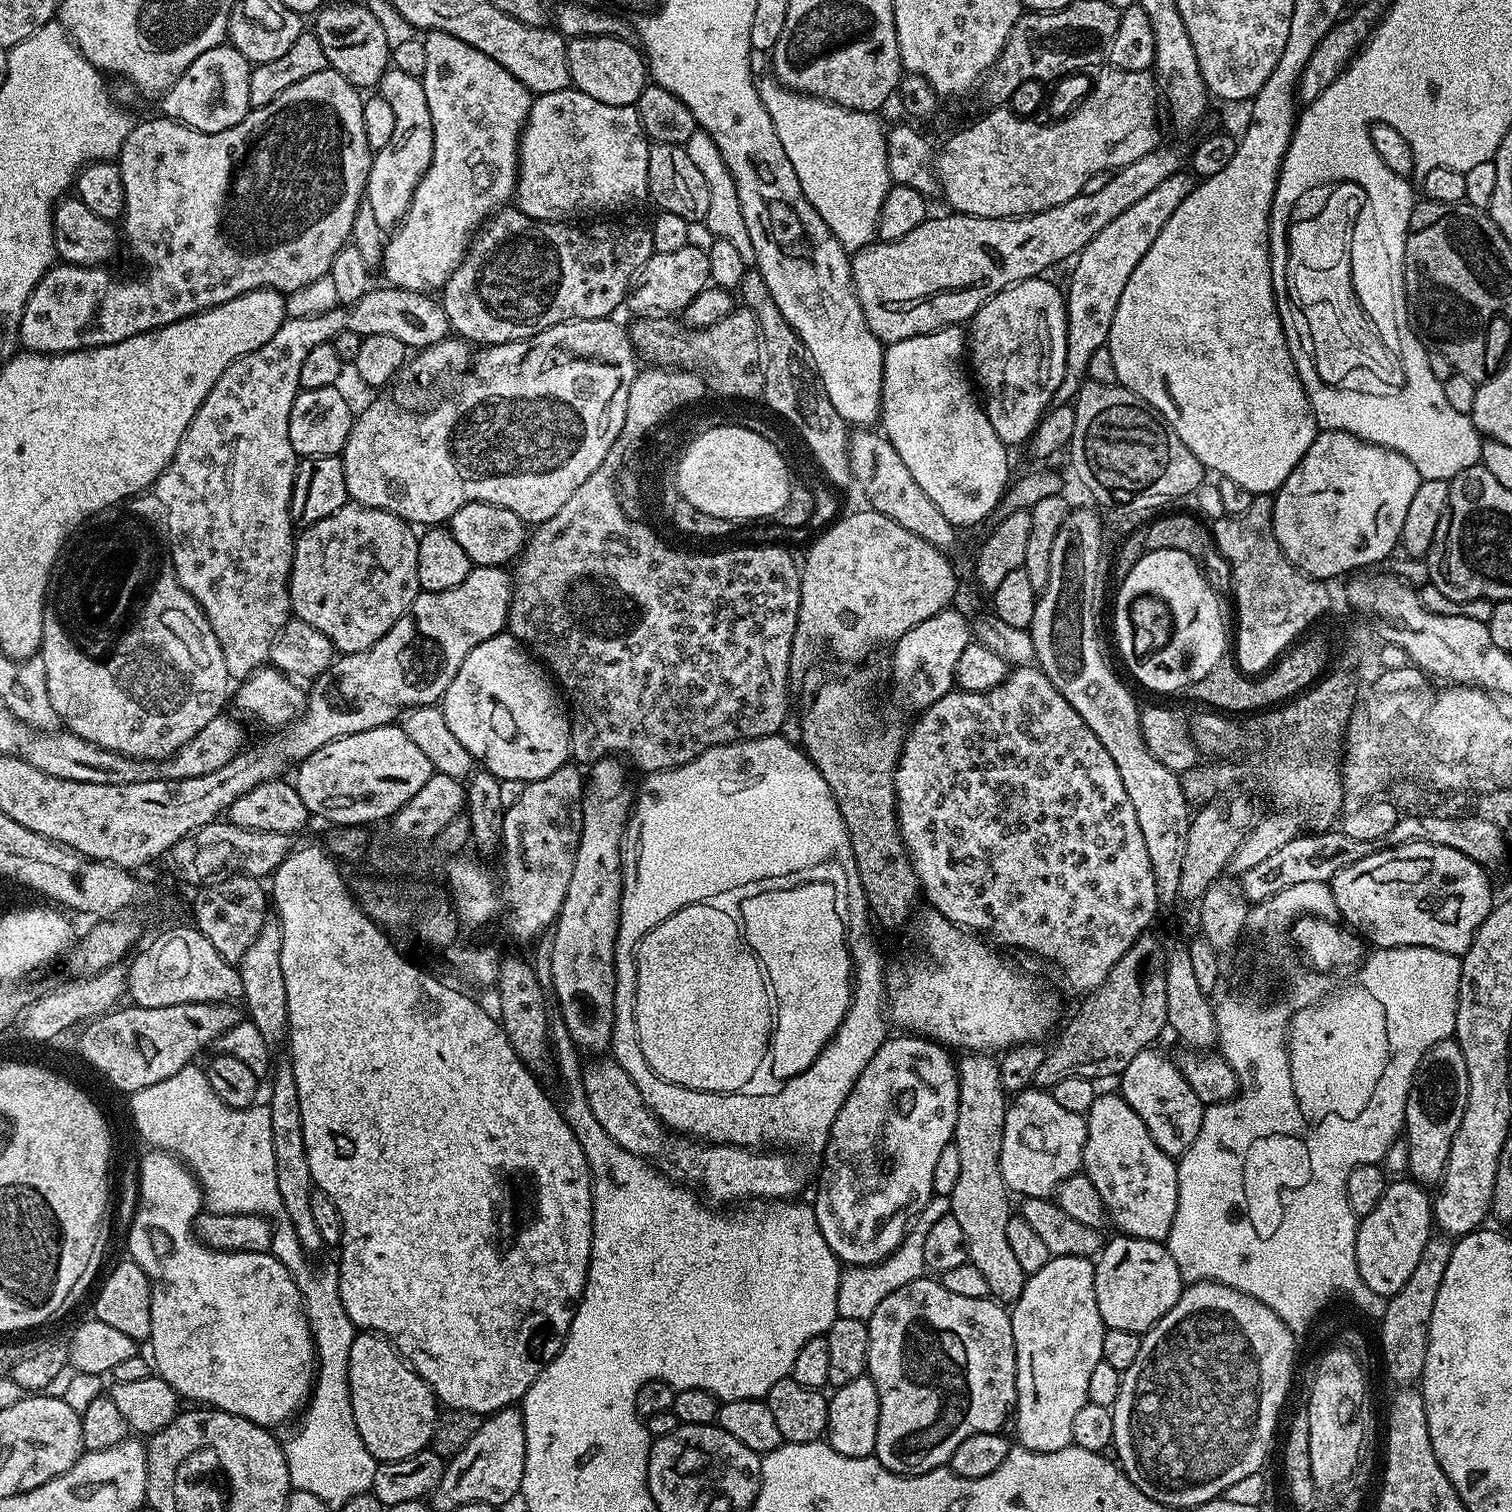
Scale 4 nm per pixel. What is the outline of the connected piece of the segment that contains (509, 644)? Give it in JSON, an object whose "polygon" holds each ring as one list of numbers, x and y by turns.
{"polygon":[[507,630,494,638,486,638,486,642,474,646,474,650,466,654,466,662,458,666,454,682,450,682,443,694,442,711,454,738,470,750,473,761,484,763,481,764,483,771,494,774,499,781,520,779,529,782,546,778,569,763,572,722,565,697,543,663]]}

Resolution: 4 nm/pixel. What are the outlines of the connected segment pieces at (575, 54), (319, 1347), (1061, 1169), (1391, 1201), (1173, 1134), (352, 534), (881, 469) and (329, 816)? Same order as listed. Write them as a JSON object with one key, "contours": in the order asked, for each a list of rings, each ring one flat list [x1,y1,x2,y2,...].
{"contours":[[[577,36,567,45,571,87,610,106,635,105,646,87,646,60,637,45,609,36]],[[287,1218,281,1219,281,1224,273,1227,270,1251,278,1258,278,1262,282,1262,282,1266,286,1266,298,1286,312,1331,312,1343,316,1346,312,1395,308,1397,302,1412,304,1421,289,1440,283,1441,290,1482,293,1489,306,1490,306,1494,322,1498,329,1510,339,1510,346,1506,346,1502,350,1502,350,1498,354,1498,354,1494,372,1491,374,1470,378,1463,370,1450,366,1450,358,1434,348,1389,350,1346,354,1346,358,1329,350,1322,346,1306,342,1306,339,1271,332,1267,319,1272,308,1261,311,1260,309,1253,304,1251,302,1242,298,1242,298,1234]],[[1029,1087,1015,1093,1004,1115,1000,1169,1009,1193,1017,1197,1051,1197,1066,1178,1077,1175,1084,1163,1088,1133,1087,1119,1074,1110,1054,1102,1051,1091]],[[1396,1178,1389,1183,1382,1202,1368,1216,1359,1221,1356,1230,1356,1261,1362,1282,1374,1290,1374,1294,1391,1298,1406,1286,1426,1242,1434,1232,1433,1201,1425,1189,1411,1178]],[[1155,1047,1143,1048,1134,1054,1130,1066,1118,1077,1118,1091,1124,1100,1146,1122,1146,1130,1150,1130,1150,1138,1158,1142,1158,1146,1168,1156,1179,1157,1194,1142,1198,1130,1202,1126,1205,1104,1200,1101,1198,1094,1190,1090,1190,1082,1180,1073,1180,1065,1162,1053,1156,1052]],[[349,502,334,510,330,518,309,524,301,532,304,533,301,536,299,533,294,540,292,573,288,579,295,619,310,622,314,630,322,630,337,653,361,652,374,646,374,642,378,642,398,618,407,614,414,598,422,591,418,582,420,541,417,533,412,533,415,532,413,525,393,512]],[[856,430,848,438,849,466,855,486,860,487,862,495,868,499,867,507,874,512,886,514,902,530,910,530,910,534,918,534,930,546,940,549,941,552,951,553,956,544,958,529,949,522,946,514,926,498,926,490,914,482,914,474,906,470,906,462,898,458,898,450,888,441,888,437,876,430]],[[391,723,327,743,300,761,296,771,296,793,302,799,309,815,318,816,337,827,361,827,370,825,370,822,391,819,397,810,429,781,435,773,435,768,430,758,407,737,406,732,398,724]]]}

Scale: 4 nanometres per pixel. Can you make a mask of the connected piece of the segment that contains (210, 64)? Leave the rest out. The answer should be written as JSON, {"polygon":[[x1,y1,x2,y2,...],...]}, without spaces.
{"polygon":[[227,43,220,44,206,54,198,54,194,62,174,82,174,86,163,93,163,115,170,120,178,120,187,128,199,132,221,132,238,126,250,111,250,74,253,65,238,49]]}

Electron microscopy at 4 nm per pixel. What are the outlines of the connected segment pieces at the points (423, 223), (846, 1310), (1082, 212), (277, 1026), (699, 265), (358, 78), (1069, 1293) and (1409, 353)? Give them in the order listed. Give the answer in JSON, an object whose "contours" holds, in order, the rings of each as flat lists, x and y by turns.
{"contours":[[[429,31,423,37,426,68,422,77,426,90,426,106,432,119,434,154,426,174,414,190,414,198,403,220,387,237,382,259,382,273,389,285,402,290,436,294,464,260,465,251,480,223,500,211,513,199,516,191,516,169,520,134,532,109,534,94,514,74,510,74,494,58,486,58,482,50,466,46,454,34]],[[934,1194,928,1199,926,1206,922,1206,920,1215,916,1217,909,1232,904,1236,898,1250,888,1256,882,1264,870,1267,858,1267,856,1265,845,1267,840,1276,837,1315,866,1322,874,1310,878,1308,878,1303,882,1302,883,1298,888,1297,894,1290,898,1290,914,1280,921,1279,926,1270,925,1258,923,1257,923,1243,926,1242,926,1233,930,1230,930,1226,934,1226,934,1222,938,1222,938,1218,949,1215,949,1212,949,1197]],[[1158,146,1150,154,1142,154,1142,158,1138,158,1138,162,1130,162,1125,168,1117,168,1109,175,1106,186,1100,187,1095,194,1086,194,1080,192,1074,198,1070,198,1070,202,1062,202,1062,206,1054,206,1050,210,1042,210,1033,216,1011,216,1010,218,982,218,981,216,963,216,961,212,952,212,948,216,936,216,926,219,922,222,922,226,917,226,914,230,910,230,910,234,906,234,906,238,902,238,898,242,873,242,866,247,860,249,851,257,852,262,852,283,856,290,856,297,862,308,862,314,866,318,866,326,868,329,879,338,880,343,887,346,894,342,902,342,906,338,914,338,915,336,925,336,931,332,937,332,939,328,950,328,960,326,971,321,972,316,982,305,985,304,990,297,998,294,1004,288,1009,288,1012,284,1017,284,1023,280,1031,280,1039,277,1047,268,1052,268,1055,264,1060,264,1063,260,1071,261,1079,256,1081,250,1087,246,1094,234,1098,234,1098,230,1103,230,1106,226,1110,226,1110,222,1114,222,1114,218,1118,218,1118,214,1122,214,1130,206,1134,206,1134,202,1138,202,1146,194,1150,194,1150,190,1154,190,1166,178,1170,178,1170,174,1178,174,1185,167,1186,152,1180,148,1164,148]],[[268,918,264,921,258,938,250,942,250,950,242,954,238,965,242,978,242,1004,246,1009,247,1019,251,1020,254,1026,258,1026,258,1031,262,1033,262,1038,266,1038,269,1046,283,1045,288,1034,288,1003,286,1002,286,982,282,978,280,965,281,954,280,922,275,918]],[[688,244,682,250,673,250,671,254,653,252,630,282,626,308,629,308,636,318,668,318,673,314,683,313,689,302,703,288,709,287,709,276,710,262,707,251]],[[332,4,315,13,314,31,322,50,326,50,328,67,346,78,358,90,375,89,390,67,390,41,384,24,360,4]],[[1053,1256,1042,1266,1042,1270,1031,1273,1024,1281,1024,1289,1018,1299,1011,1305,1012,1333,1014,1334,1014,1346,1016,1347,1016,1410,1014,1413,1014,1425,1016,1424,1016,1436,1019,1447,1028,1448,1032,1452,1053,1452,1062,1450,1072,1444,1072,1431,1074,1430,1074,1417,1078,1410,1088,1403,1088,1391,1090,1390,1090,1374,1094,1366,1102,1360,1102,1338,1104,1337,1104,1323,1102,1314,1098,1314,1098,1298,1094,1298,1094,1274,1095,1263,1087,1256]],[[1295,310,1289,311,1288,316,1283,317,1284,333,1290,346,1290,354,1294,358,1294,366,1298,370,1298,378,1308,395,1308,401,1312,407,1312,413,1316,419,1317,429,1326,432,1349,432,1359,440,1365,440,1371,444,1377,444,1383,448,1394,450,1407,458,1414,470,1418,470,1421,480,1453,480,1462,470,1480,463,1480,445,1482,437,1480,431,1472,424,1469,414,1458,414,1458,410,1450,407,1450,401,1446,398,1444,384,1438,382,1438,378,1430,370,1429,347,1417,336,1412,325,1405,317,1400,316,1397,320,1398,334,1403,344,1404,360,1408,365,1408,388,1404,389,1396,399,1377,399,1354,397,1352,392,1337,392,1331,390,1318,374,1316,363,1312,357,1311,343,1308,340,1308,323,1306,318]]]}

